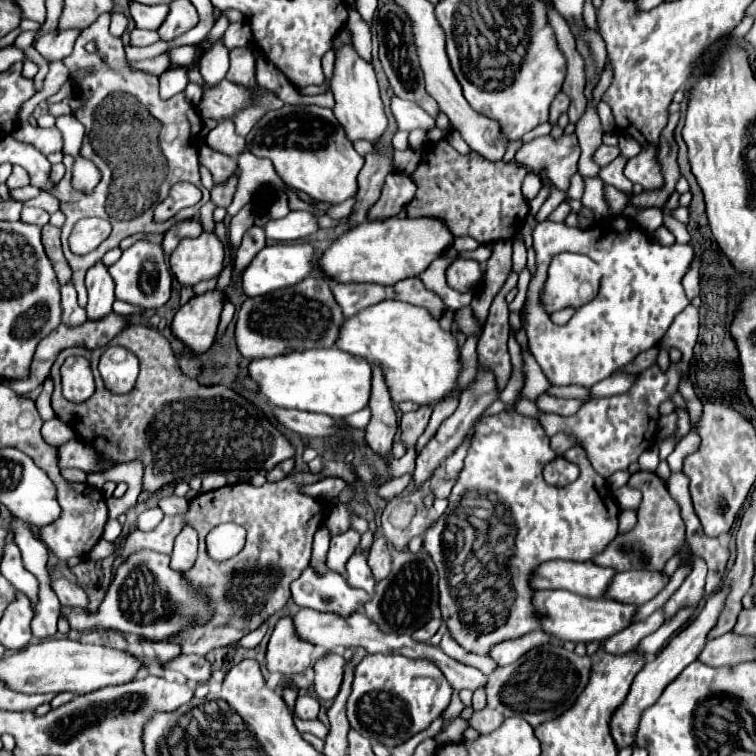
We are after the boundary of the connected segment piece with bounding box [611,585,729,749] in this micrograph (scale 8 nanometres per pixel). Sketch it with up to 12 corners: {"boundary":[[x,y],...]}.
{"boundary":[[729,585],[645,663],[611,719],[617,747],[635,743],[641,713],[699,657]]}

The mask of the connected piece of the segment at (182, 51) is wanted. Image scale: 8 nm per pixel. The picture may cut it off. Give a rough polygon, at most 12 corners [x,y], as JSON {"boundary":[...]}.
{"boundary":[[195,47],[171,49],[173,65],[187,65],[195,59]]}

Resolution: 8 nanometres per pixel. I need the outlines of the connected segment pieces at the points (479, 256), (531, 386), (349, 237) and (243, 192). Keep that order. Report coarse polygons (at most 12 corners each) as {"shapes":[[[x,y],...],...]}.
{"shapes":[[[479,245],[475,251],[461,251],[467,259],[483,265],[491,257],[491,245]],[[523,329],[515,335],[523,357],[523,397],[535,401],[549,387],[529,353]],[[439,219],[363,221],[319,259],[337,283],[393,285],[453,241]],[[249,151],[237,157],[239,187],[227,213],[235,217],[261,185],[289,187],[269,161]]]}

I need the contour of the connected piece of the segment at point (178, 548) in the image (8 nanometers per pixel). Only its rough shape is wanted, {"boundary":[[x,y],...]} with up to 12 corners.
{"boundary":[[185,527],[175,539],[171,565],[189,571],[197,559],[197,531]]}

